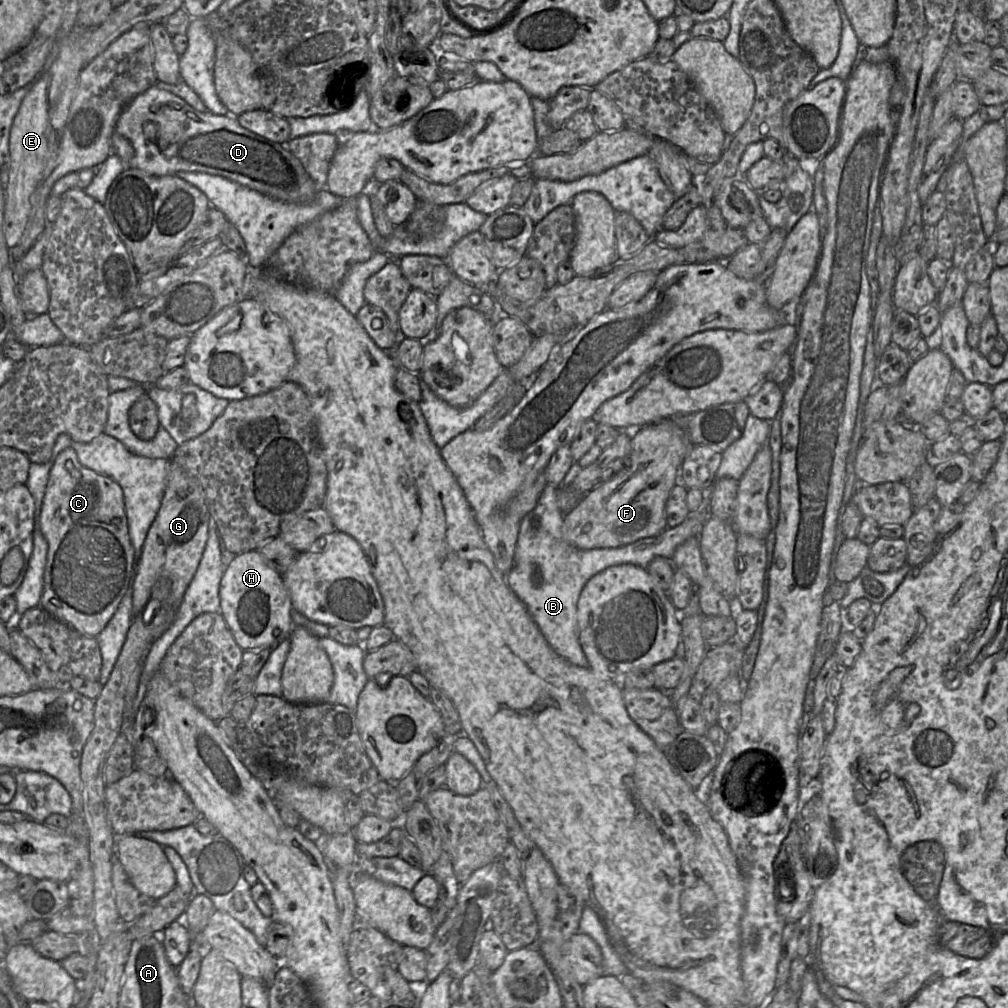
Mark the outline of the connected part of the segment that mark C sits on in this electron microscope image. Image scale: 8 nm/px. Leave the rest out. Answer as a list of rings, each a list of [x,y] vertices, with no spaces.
[[[67,447],[50,470],[39,525],[48,543],[40,606],[78,632],[96,637],[124,597],[134,565],[121,486],[83,466],[75,450]]]

